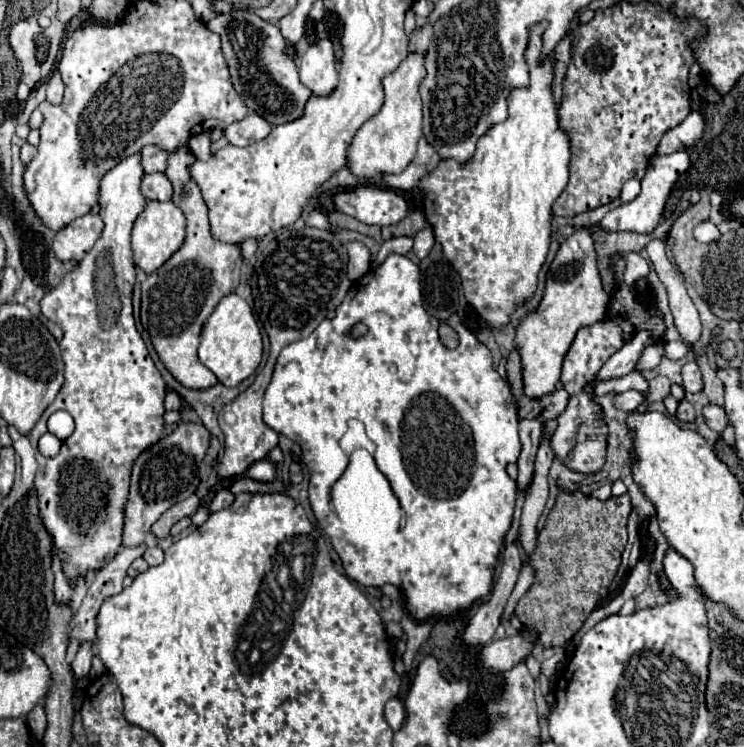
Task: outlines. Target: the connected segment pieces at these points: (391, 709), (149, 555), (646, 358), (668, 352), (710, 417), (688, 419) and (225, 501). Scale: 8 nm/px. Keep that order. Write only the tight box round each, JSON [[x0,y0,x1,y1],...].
[[385,699,405,731],[143,547,163,567],[637,341,663,371],[664,341,689,360],[703,405,727,433],[677,401,695,423],[209,489,235,513]]

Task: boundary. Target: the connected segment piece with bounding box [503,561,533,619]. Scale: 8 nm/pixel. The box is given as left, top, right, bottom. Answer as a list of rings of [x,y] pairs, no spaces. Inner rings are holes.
[[[527,561],[527,563],[523,563],[521,573],[519,573],[519,579],[517,579],[517,585],[515,585],[515,589],[513,589],[513,593],[511,593],[509,601],[507,601],[507,605],[505,605],[505,611],[503,611],[503,617],[505,617],[505,619],[511,617],[511,613],[513,613],[515,605],[517,605],[517,601],[525,595],[525,591],[527,591],[531,585],[533,585],[533,567],[529,567],[529,561]]]

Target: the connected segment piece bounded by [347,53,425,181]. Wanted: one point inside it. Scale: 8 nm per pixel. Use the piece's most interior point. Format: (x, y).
(387, 143)

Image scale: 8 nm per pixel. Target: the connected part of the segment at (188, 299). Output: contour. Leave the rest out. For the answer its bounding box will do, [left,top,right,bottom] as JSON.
[141,147,241,389]

